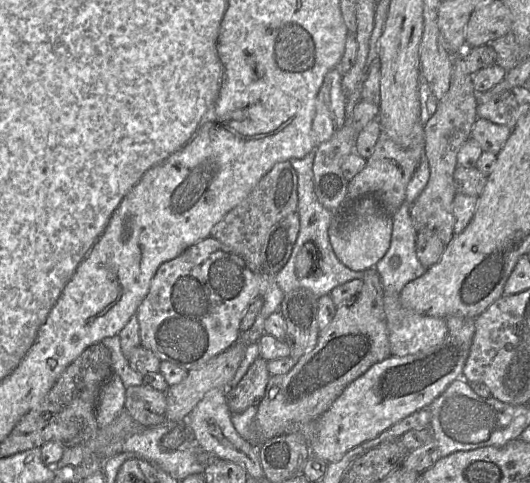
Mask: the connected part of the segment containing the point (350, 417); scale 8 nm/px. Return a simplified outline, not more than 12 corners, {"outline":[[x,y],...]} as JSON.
{"outline":[[474,332],[390,355],[320,415],[310,457],[339,461],[462,377]]}

